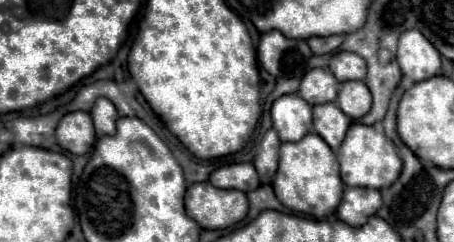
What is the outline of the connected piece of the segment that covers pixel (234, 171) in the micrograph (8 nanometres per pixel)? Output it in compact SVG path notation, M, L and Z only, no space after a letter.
M233 163L213 171L209 177L209 183L221 189L237 189L237 191L249 193L261 185L261 179L253 163Z

